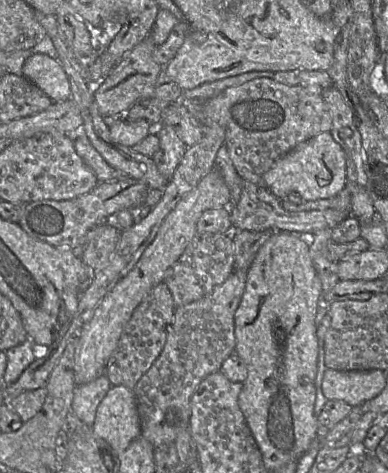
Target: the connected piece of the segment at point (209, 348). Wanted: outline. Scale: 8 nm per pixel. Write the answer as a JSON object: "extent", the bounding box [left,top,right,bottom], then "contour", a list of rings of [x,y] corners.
{"extent":[133,269,247,448],"contour":[[[235,269],[207,296],[175,308],[164,348],[133,388],[140,436],[155,448],[175,443],[178,433],[188,428],[192,394],[205,377],[220,371],[222,363],[235,352],[234,315],[244,293],[246,280],[247,271]]]}

